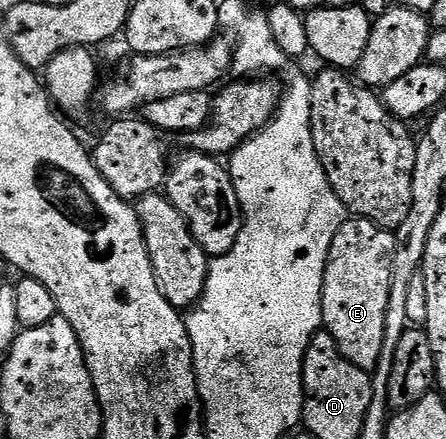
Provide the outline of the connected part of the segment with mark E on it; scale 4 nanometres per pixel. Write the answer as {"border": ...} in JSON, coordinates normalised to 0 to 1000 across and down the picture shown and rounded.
{"border":[[[780,497],[756,524],[747,560],[738,560],[733,613],[724,636],[724,747],[756,779],[756,797],[791,834],[818,850],[839,850],[854,815],[854,788],[863,779],[863,706],[872,697],[872,642],[877,590],[886,558],[883,526],[850,519],[836,506]]]}

